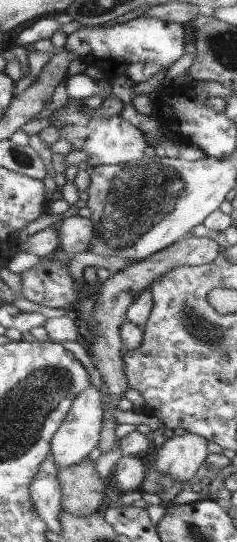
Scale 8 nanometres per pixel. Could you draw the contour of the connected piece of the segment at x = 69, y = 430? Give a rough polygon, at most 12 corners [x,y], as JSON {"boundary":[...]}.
{"boundary":[[94,386],[78,396],[55,434],[59,468],[84,462],[99,446],[105,415]]}

